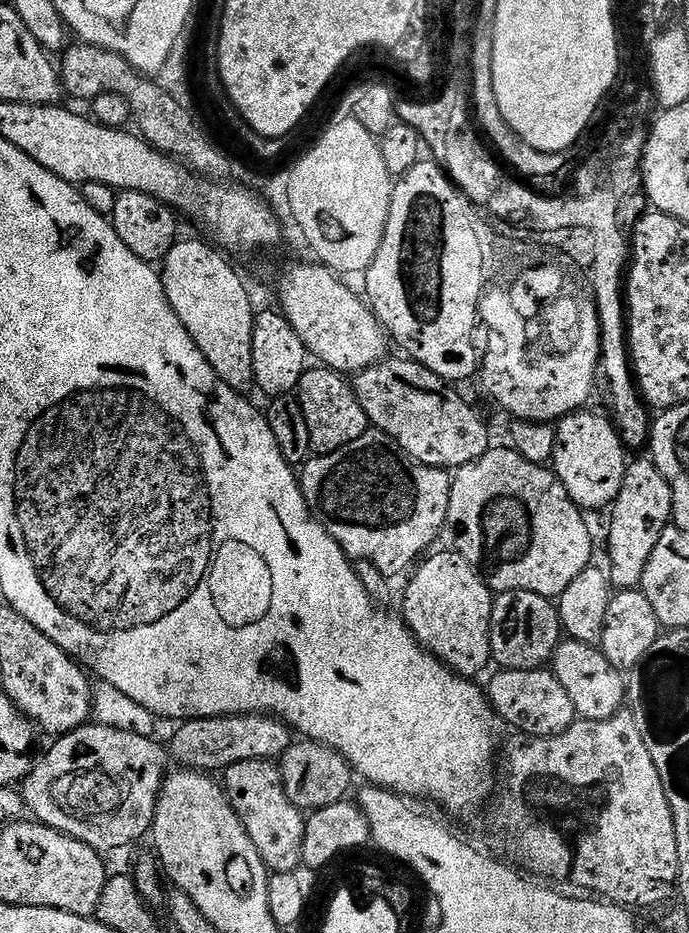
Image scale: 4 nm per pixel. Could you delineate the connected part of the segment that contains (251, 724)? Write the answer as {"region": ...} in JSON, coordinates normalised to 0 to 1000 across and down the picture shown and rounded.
{"region":[[[367,765],[364,767],[300,767],[298,772],[276,772],[255,785],[250,793],[250,810],[257,815],[257,820],[273,825],[289,825],[298,830],[313,830],[321,825],[337,824],[341,818],[374,814],[405,816],[421,798],[427,796],[425,781],[419,780],[409,772],[388,765]]]}

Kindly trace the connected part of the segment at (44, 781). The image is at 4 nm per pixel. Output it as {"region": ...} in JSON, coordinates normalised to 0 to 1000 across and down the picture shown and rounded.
{"region":[[[138,774],[93,787],[60,815],[57,811],[48,818],[46,829],[33,837],[32,852],[39,869],[48,870],[45,874],[57,882],[125,902],[125,907],[147,915],[180,909],[208,896],[210,899],[221,891],[226,860],[247,825],[244,806],[226,795],[219,789],[183,787],[183,782],[165,782]]]}

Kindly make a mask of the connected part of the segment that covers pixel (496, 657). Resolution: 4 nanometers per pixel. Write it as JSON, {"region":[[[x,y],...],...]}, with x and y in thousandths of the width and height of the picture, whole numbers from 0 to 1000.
{"region":[[[727,635],[718,640],[714,658],[714,707],[746,718],[790,716],[794,707],[803,706],[807,695],[816,689],[816,674],[810,663],[810,652],[794,639],[776,639],[768,635]]]}

